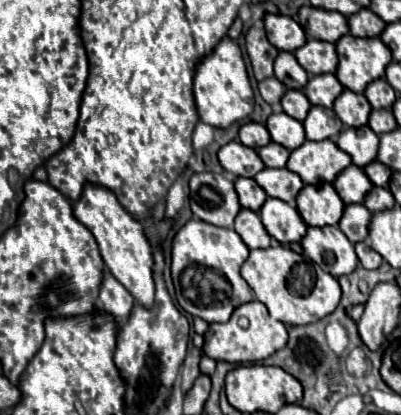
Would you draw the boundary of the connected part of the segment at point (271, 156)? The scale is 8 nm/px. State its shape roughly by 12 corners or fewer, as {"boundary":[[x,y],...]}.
{"boundary":[[276,142],[258,150],[268,168],[284,168],[290,150]]}

